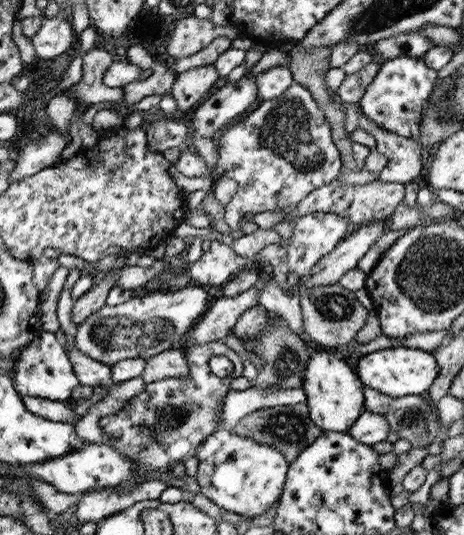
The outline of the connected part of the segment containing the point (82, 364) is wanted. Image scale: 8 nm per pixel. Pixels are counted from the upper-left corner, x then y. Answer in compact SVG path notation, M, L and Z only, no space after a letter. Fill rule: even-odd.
M74 344L67 351L67 358L79 384L98 388L111 381L110 367L77 351Z

